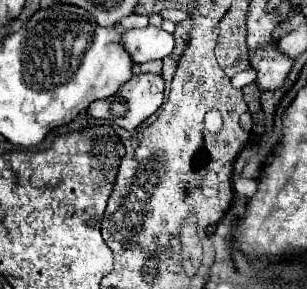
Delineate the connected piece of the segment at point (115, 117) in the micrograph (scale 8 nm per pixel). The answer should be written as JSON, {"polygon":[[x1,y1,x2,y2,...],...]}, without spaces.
{"polygon":[[140,73,126,81,120,91,108,99,94,101,88,107,92,119,106,119,122,129,136,129,162,105,164,79,162,75]]}

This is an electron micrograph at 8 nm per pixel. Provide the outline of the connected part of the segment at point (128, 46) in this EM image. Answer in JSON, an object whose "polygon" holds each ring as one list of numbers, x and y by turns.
{"polygon":[[160,27,130,29,122,35,122,45,130,55,132,63,146,63,152,59,164,59,174,49,174,37]]}

